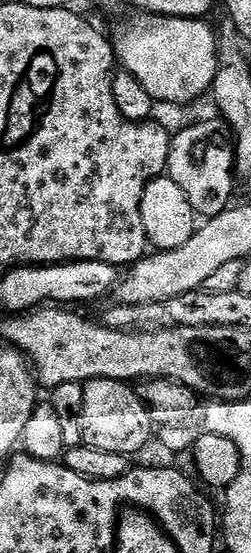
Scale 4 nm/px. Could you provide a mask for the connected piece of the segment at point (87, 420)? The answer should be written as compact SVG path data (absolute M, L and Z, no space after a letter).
M94 379L83 382L86 391L84 409L82 410L82 431L84 444L94 447L98 451L114 451L125 455L133 455L139 449L148 445L148 440L153 440L154 426L146 407L142 403L139 392L129 382L115 381L114 379Z

